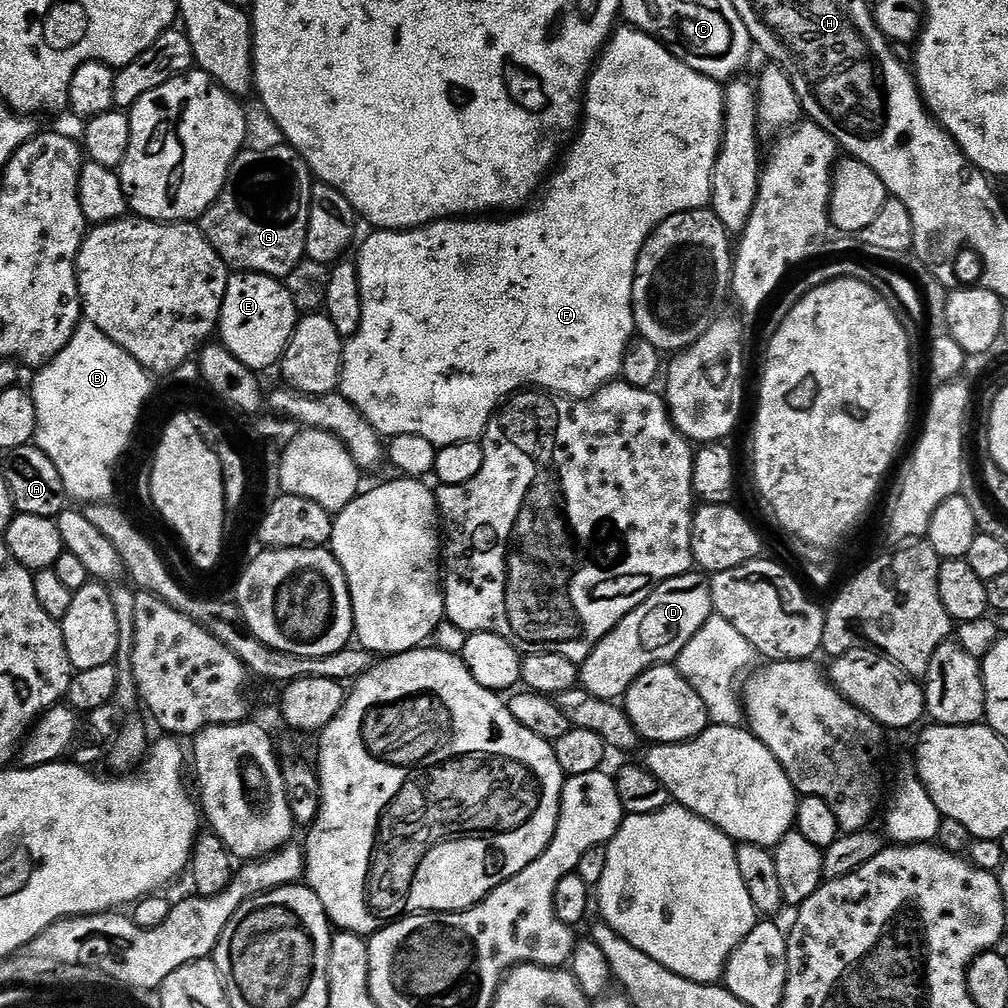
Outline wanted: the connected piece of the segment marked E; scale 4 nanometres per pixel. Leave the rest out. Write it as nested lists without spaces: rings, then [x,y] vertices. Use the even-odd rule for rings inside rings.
[[[237,271],[235,274],[229,275],[220,311],[218,336],[224,347],[230,350],[230,354],[234,354],[234,358],[238,358],[238,362],[242,362],[242,366],[246,366],[257,374],[264,374],[267,368],[275,369],[283,360],[284,351],[288,349],[292,335],[296,333],[297,319],[296,303],[283,279],[267,276],[261,272]]]

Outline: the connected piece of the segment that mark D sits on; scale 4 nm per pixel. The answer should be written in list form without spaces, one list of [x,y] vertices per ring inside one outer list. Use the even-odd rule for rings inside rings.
[[[693,570],[682,574],[678,578],[670,578],[666,582],[656,585],[652,589],[650,598],[642,602],[610,634],[603,636],[594,646],[594,650],[584,659],[583,664],[579,665],[579,683],[591,696],[597,696],[603,700],[619,701],[627,692],[628,687],[646,670],[650,670],[655,664],[672,664],[682,654],[682,650],[706,626],[706,622],[714,615],[712,606],[712,585],[699,571]]]

